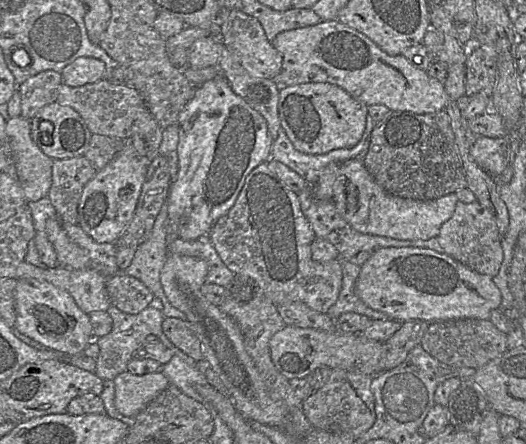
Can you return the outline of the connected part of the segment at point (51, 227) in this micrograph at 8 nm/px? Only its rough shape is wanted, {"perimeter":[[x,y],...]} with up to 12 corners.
{"perimeter":[[59,217],[45,232],[59,266],[94,267],[87,251],[70,239]]}

